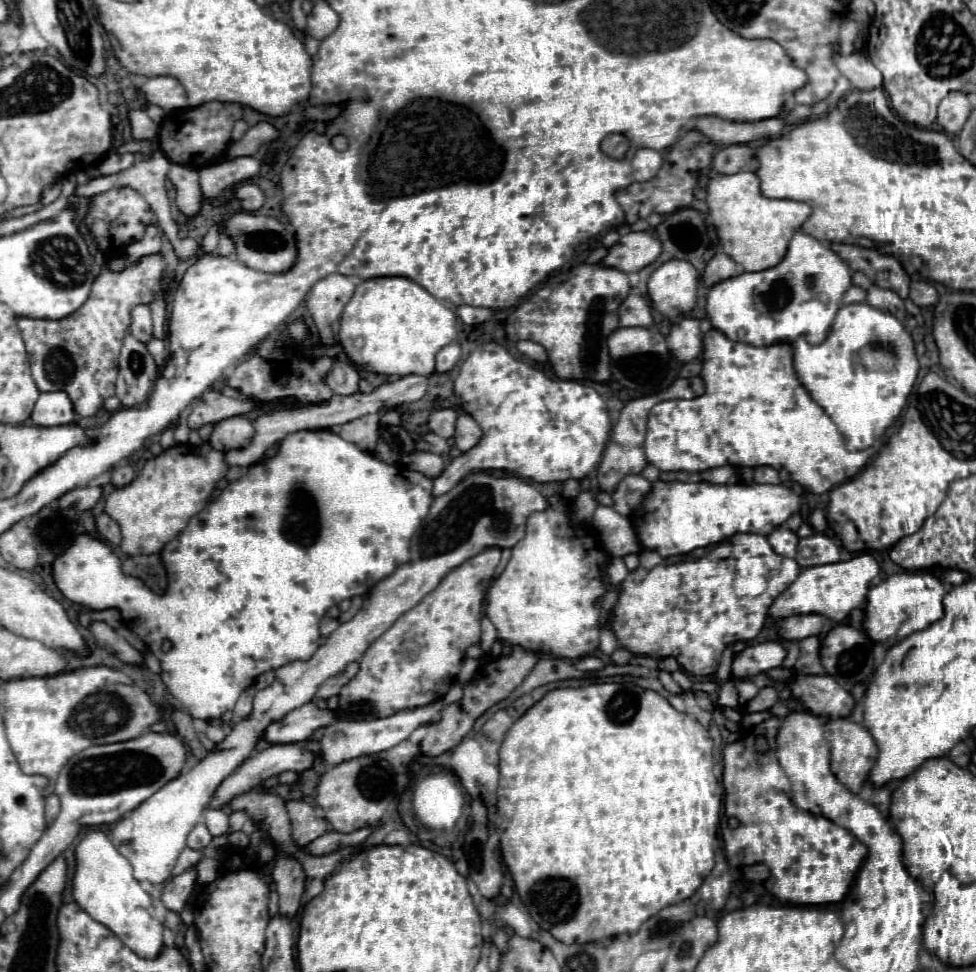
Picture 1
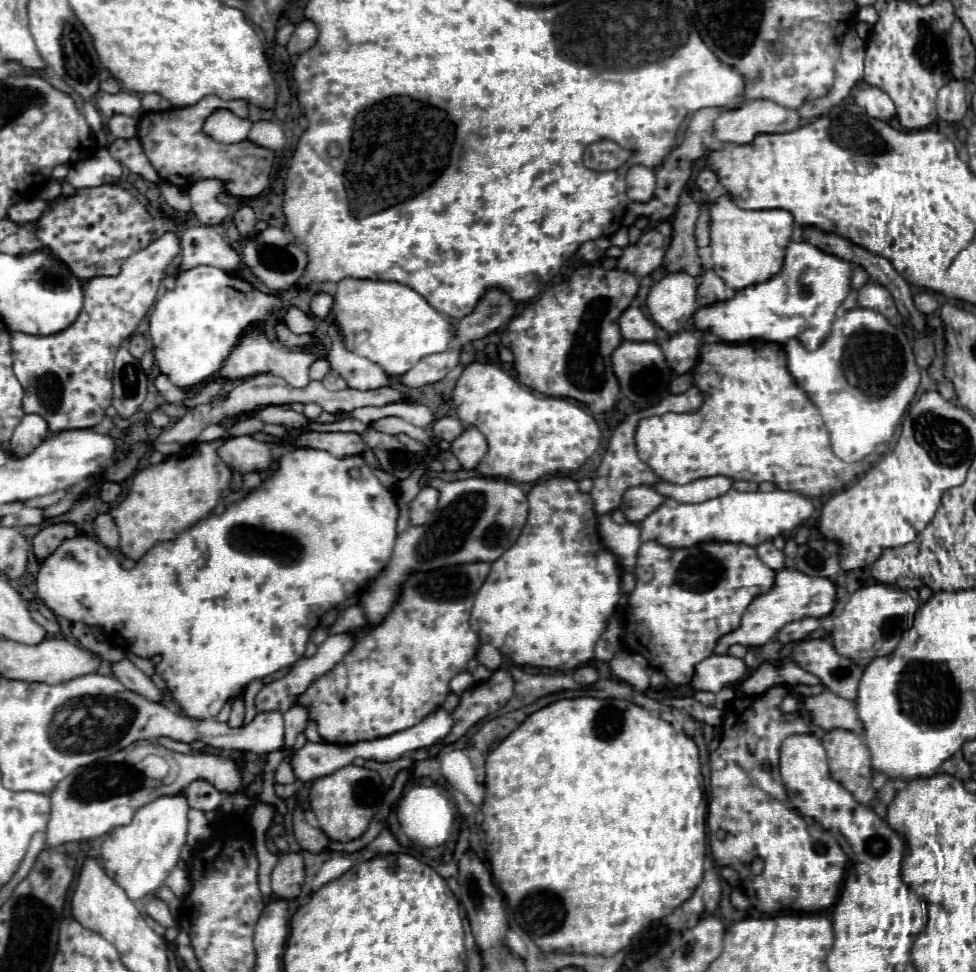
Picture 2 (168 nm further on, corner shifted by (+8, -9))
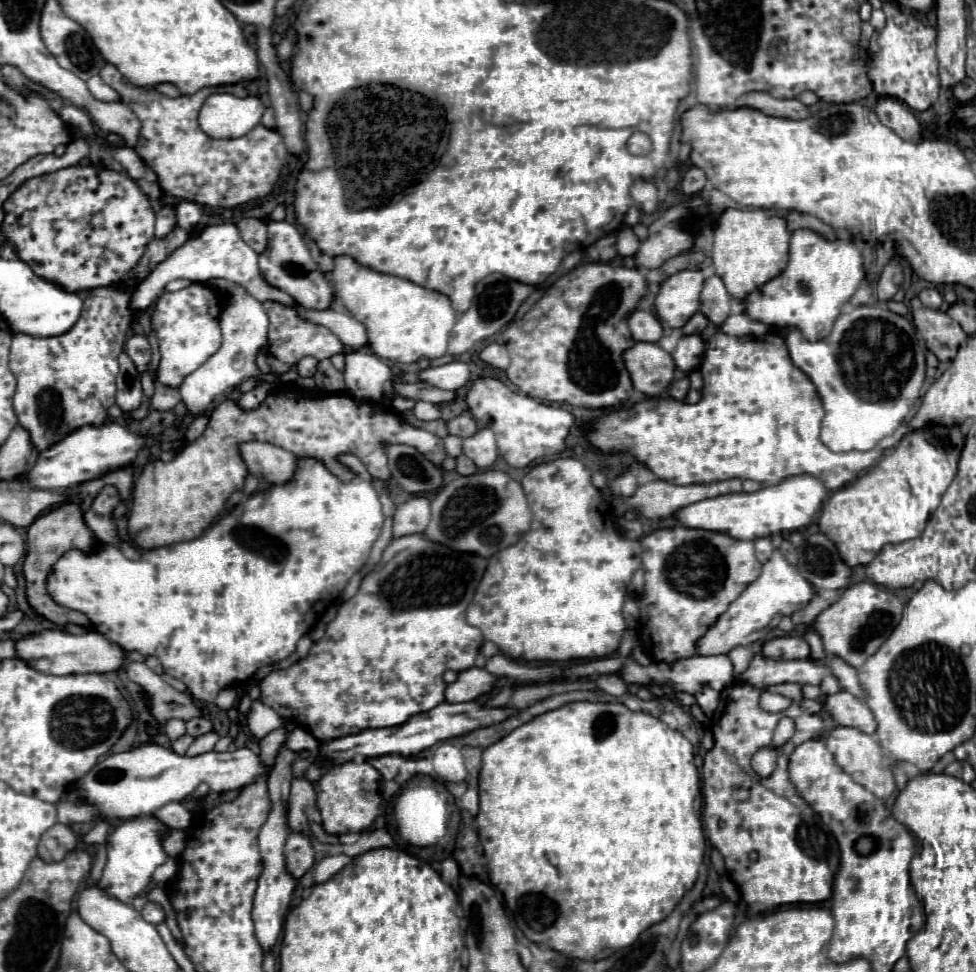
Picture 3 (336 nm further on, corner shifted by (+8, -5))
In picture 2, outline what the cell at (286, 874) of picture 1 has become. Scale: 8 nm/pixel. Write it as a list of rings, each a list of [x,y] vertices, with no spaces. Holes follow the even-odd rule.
[[[283,853],[279,857],[281,859],[277,861],[273,875],[271,875],[273,895],[279,899],[295,899],[301,891],[303,879],[305,879],[303,855],[301,853]]]

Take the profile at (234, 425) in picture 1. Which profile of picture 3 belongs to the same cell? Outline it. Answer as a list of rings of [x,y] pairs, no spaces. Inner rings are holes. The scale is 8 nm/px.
[[[247,441],[239,445],[239,455],[251,475],[267,483],[287,483],[295,471],[295,455],[271,443]]]

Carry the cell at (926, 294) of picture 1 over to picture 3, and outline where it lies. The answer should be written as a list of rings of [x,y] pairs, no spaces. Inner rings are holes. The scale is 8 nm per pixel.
[[[923,289],[919,293],[919,299],[929,309],[939,309],[943,305],[943,297],[941,297],[941,293],[937,289]]]

